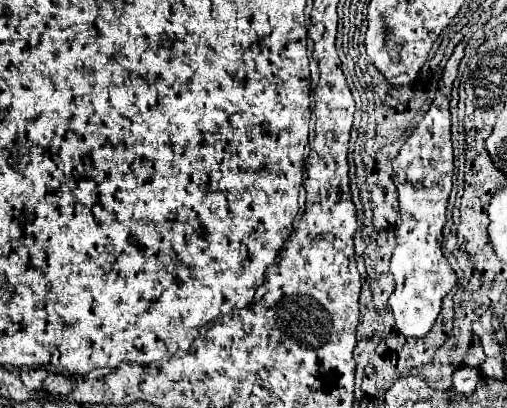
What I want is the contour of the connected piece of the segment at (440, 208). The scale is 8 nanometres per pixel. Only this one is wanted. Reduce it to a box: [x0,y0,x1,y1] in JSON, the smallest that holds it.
[390,44,462,338]

